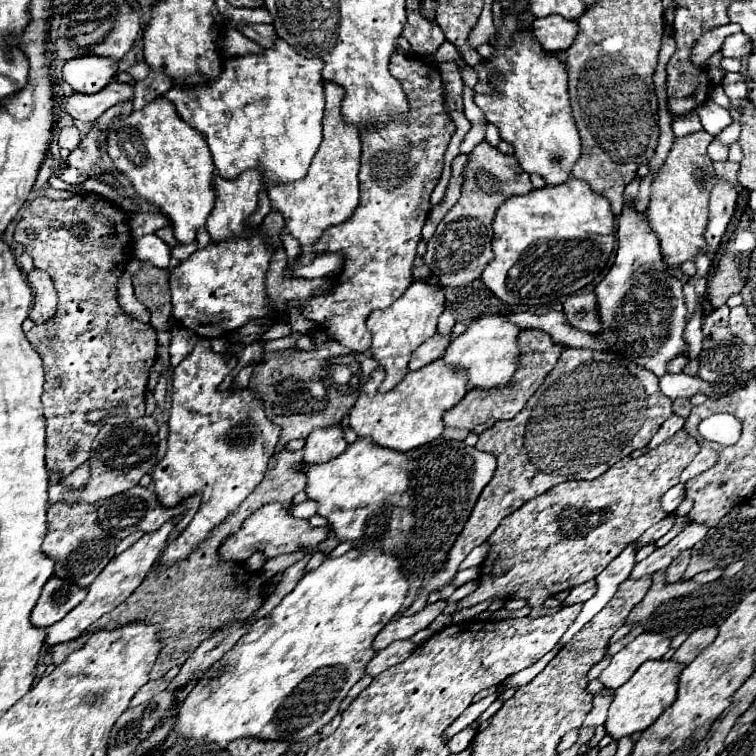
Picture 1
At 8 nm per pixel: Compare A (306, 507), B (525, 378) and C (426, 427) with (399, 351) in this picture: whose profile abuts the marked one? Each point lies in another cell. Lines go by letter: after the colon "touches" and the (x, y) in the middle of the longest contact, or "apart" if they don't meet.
A: apart
B: apart
C: touches (384, 378)

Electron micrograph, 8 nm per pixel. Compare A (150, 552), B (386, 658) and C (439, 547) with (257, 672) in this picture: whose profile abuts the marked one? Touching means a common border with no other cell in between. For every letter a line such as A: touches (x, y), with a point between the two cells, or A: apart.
A: apart
B: touches (367, 662)
C: touches (385, 553)

